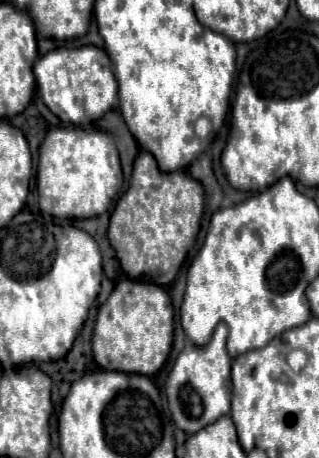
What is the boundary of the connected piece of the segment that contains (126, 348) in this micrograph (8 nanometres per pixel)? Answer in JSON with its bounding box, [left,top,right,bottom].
[93,279,173,375]

